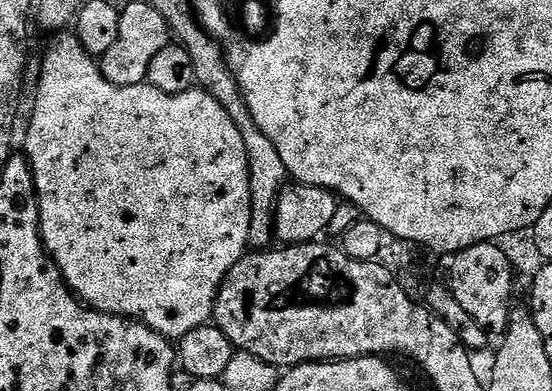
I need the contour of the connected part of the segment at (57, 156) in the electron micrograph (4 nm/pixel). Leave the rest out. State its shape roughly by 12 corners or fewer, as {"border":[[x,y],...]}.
{"border":[[41,58],[23,153],[86,306],[179,340],[250,249],[205,90]]}

